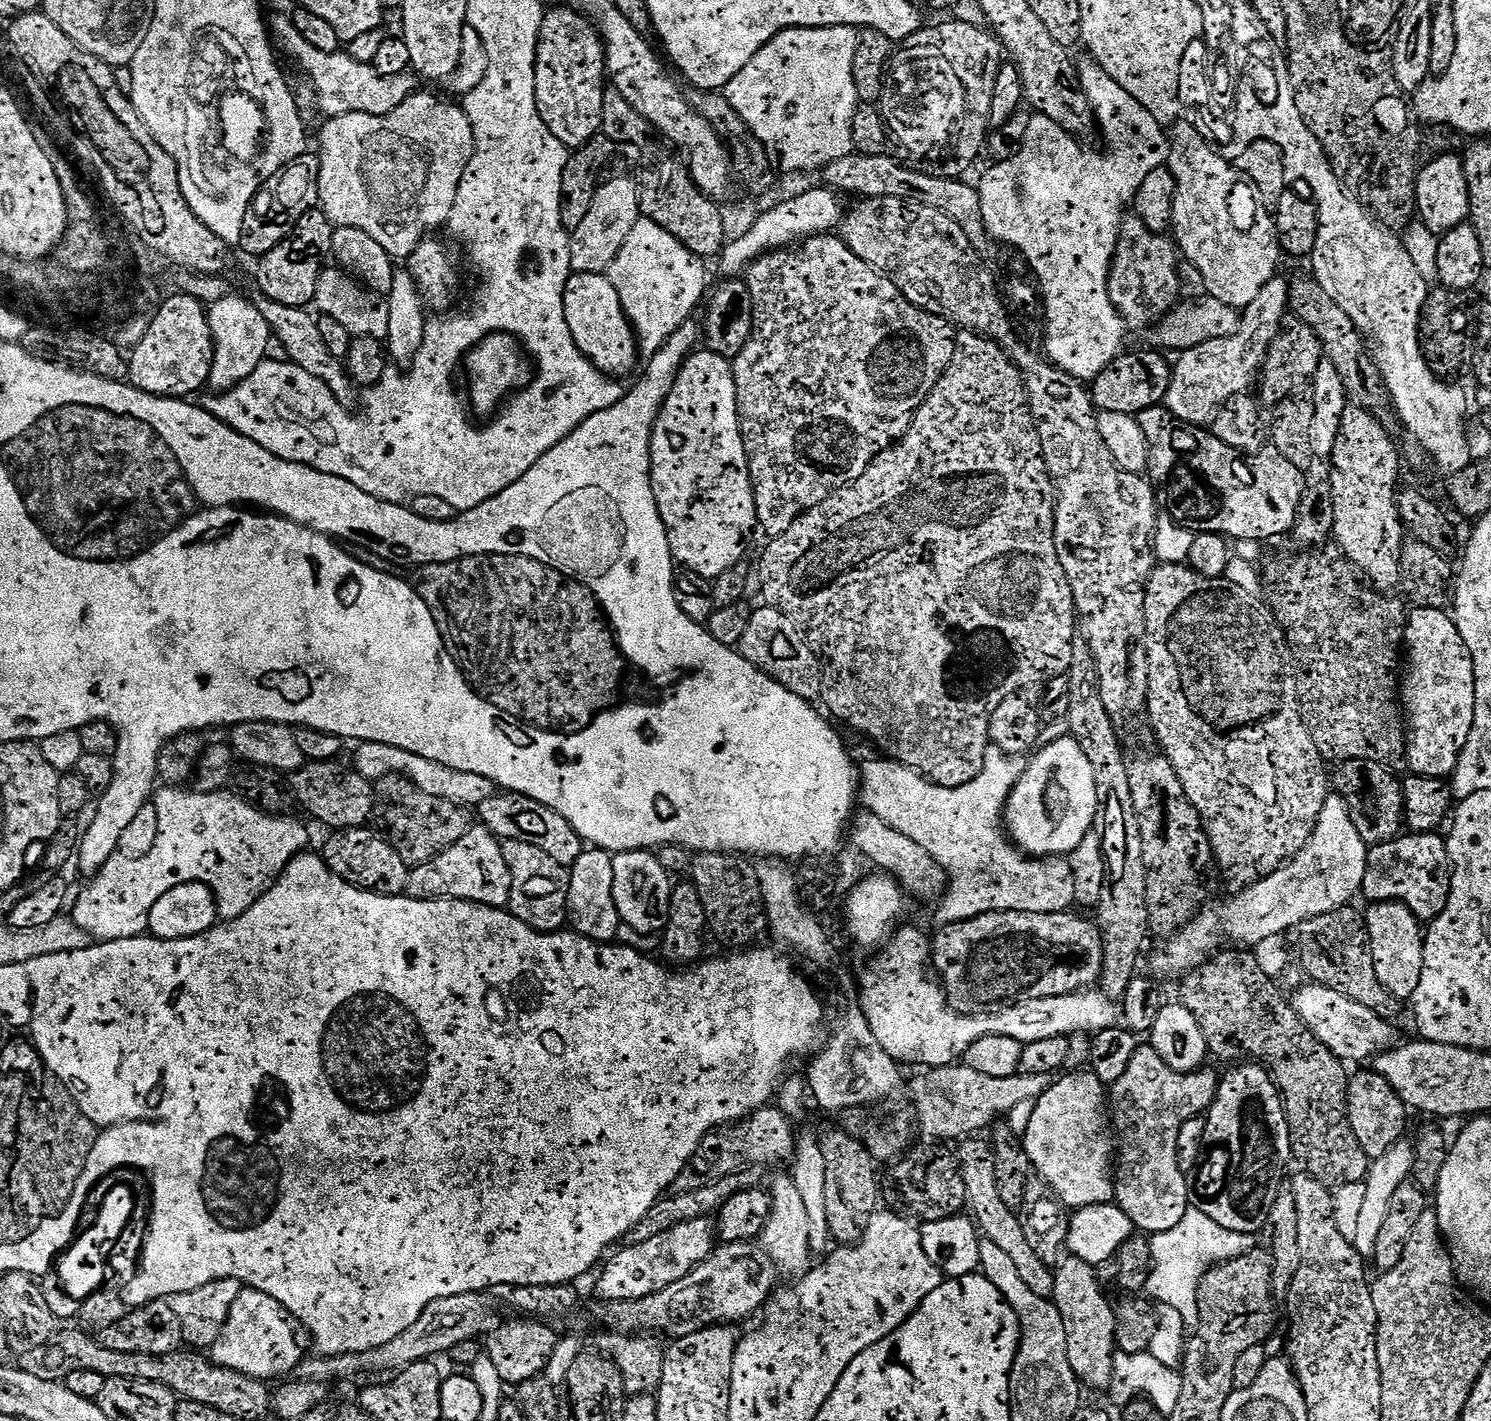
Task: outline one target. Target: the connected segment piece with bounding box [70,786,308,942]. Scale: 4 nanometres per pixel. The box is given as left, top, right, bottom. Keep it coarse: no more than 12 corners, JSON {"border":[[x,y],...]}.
{"border":[[157,787],[158,838],[106,861],[70,919],[143,937],[204,883],[238,918],[307,849],[291,815],[232,790]]}

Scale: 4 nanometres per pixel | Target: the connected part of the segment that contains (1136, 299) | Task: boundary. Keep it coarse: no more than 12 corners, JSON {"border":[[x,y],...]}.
{"border":[[1135,214],[1118,228],[1108,293],[1147,329],[1181,299],[1178,248]]}

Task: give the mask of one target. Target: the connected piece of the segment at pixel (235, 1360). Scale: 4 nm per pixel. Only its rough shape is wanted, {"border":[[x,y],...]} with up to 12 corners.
{"border":[[244,1286],[210,1349],[256,1380],[295,1373],[300,1324]]}

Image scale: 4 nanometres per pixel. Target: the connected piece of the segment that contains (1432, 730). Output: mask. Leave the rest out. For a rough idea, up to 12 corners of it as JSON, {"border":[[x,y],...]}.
{"border":[[1441,608],[1405,619],[1405,761],[1449,777],[1474,722],[1474,664]]}

